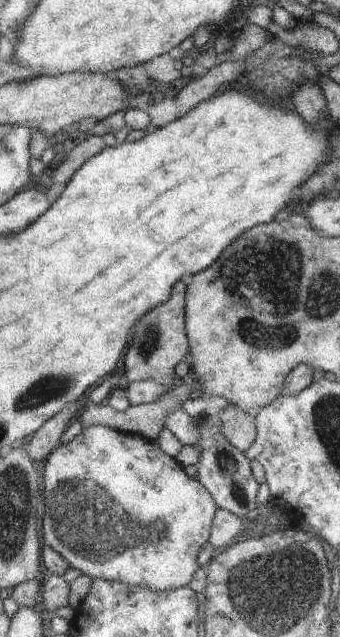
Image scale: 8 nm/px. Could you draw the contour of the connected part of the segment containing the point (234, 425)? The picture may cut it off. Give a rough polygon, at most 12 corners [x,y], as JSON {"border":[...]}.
{"border":[[230,403],[222,433],[245,453],[256,437],[255,417]]}

